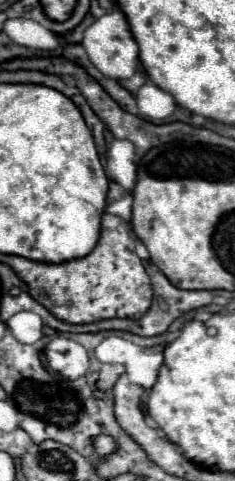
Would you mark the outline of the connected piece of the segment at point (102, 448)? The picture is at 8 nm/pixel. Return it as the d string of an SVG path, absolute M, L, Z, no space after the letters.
M100 434L100 436L92 438L92 448L100 460L106 460L106 456L112 456L114 452L118 452L118 442L116 442L116 438L112 438L108 434Z

